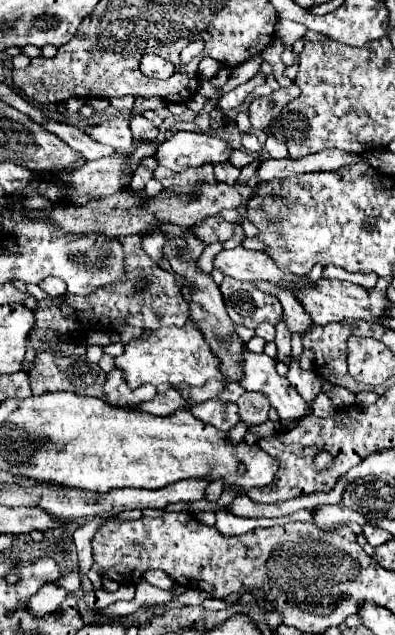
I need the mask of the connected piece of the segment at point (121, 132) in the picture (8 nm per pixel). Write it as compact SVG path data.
M117 118L109 122L101 122L97 126L91 126L85 130L91 138L95 138L101 144L107 144L119 152L131 152L133 150L133 136L129 130L129 120Z

